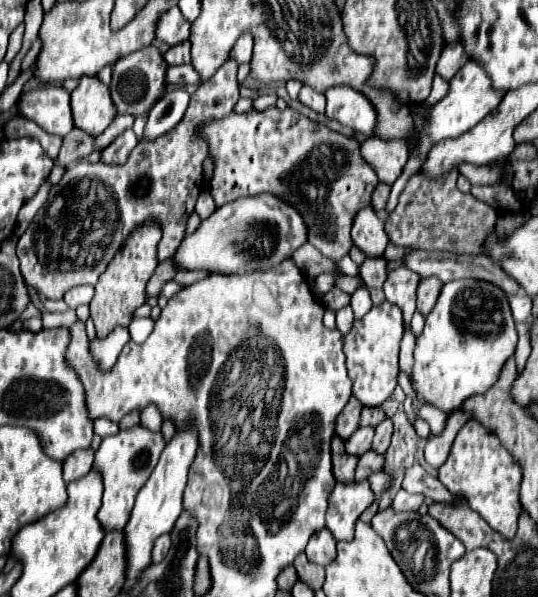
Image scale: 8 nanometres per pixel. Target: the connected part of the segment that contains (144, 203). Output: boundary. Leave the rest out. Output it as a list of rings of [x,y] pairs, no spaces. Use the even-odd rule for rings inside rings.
[[[227,60],[226,63],[221,66],[221,69],[217,69],[217,73],[215,73],[209,81],[203,81],[203,83],[197,87],[197,91],[191,95],[191,103],[189,103],[189,109],[187,109],[185,117],[175,125],[175,129],[167,131],[165,135],[161,135],[161,137],[157,137],[157,139],[153,139],[153,141],[139,141],[137,147],[131,151],[129,161],[127,161],[125,165],[105,165],[105,163],[89,165],[89,163],[77,163],[75,167],[67,167],[63,179],[53,187],[47,205],[39,211],[37,219],[33,219],[33,223],[27,227],[27,231],[21,235],[21,239],[19,239],[19,243],[17,243],[17,257],[19,257],[19,261],[21,261],[21,273],[23,273],[23,277],[25,277],[25,281],[27,281],[29,287],[33,287],[37,293],[41,293],[41,295],[47,297],[47,299],[63,299],[63,293],[65,293],[67,289],[75,287],[75,285],[85,285],[85,283],[87,283],[87,285],[95,285],[97,279],[99,279],[99,275],[105,271],[107,263],[113,259],[113,255],[117,253],[117,249],[123,245],[123,239],[131,233],[131,229],[133,229],[137,223],[143,223],[147,217],[157,219],[157,221],[161,223],[161,227],[163,227],[163,239],[161,239],[161,243],[159,243],[159,261],[165,261],[165,259],[169,259],[169,257],[175,253],[175,249],[179,247],[179,243],[181,243],[183,237],[185,237],[187,219],[189,219],[189,215],[193,213],[195,201],[197,201],[197,197],[199,197],[199,193],[201,193],[201,187],[203,187],[203,161],[205,161],[207,155],[209,155],[207,143],[197,137],[197,125],[203,123],[203,121],[207,121],[207,119],[221,119],[221,117],[225,117],[227,113],[233,111],[235,103],[237,103],[240,98],[237,69],[238,63],[236,61]],[[65,207],[71,209],[71,219],[65,219]]]

